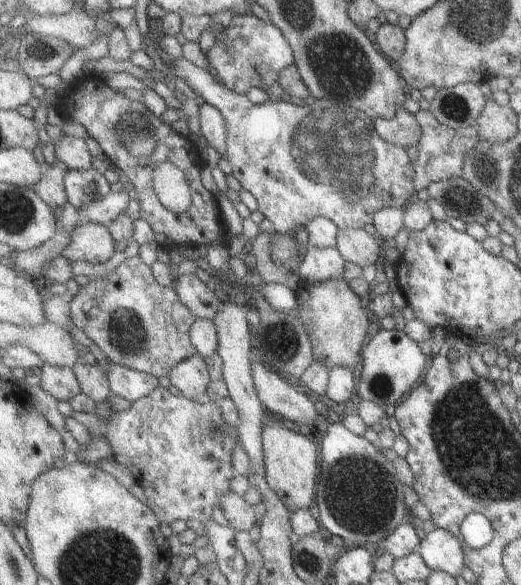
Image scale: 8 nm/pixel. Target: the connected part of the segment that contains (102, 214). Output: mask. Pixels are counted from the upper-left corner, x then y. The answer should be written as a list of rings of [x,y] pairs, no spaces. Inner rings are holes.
[[[118,188],[108,193],[106,197],[99,198],[96,201],[92,201],[82,209],[77,209],[79,220],[76,225],[80,223],[95,222],[103,225],[107,225],[113,218],[116,218],[120,213],[124,213],[128,202],[131,198],[126,193],[124,188]]]

